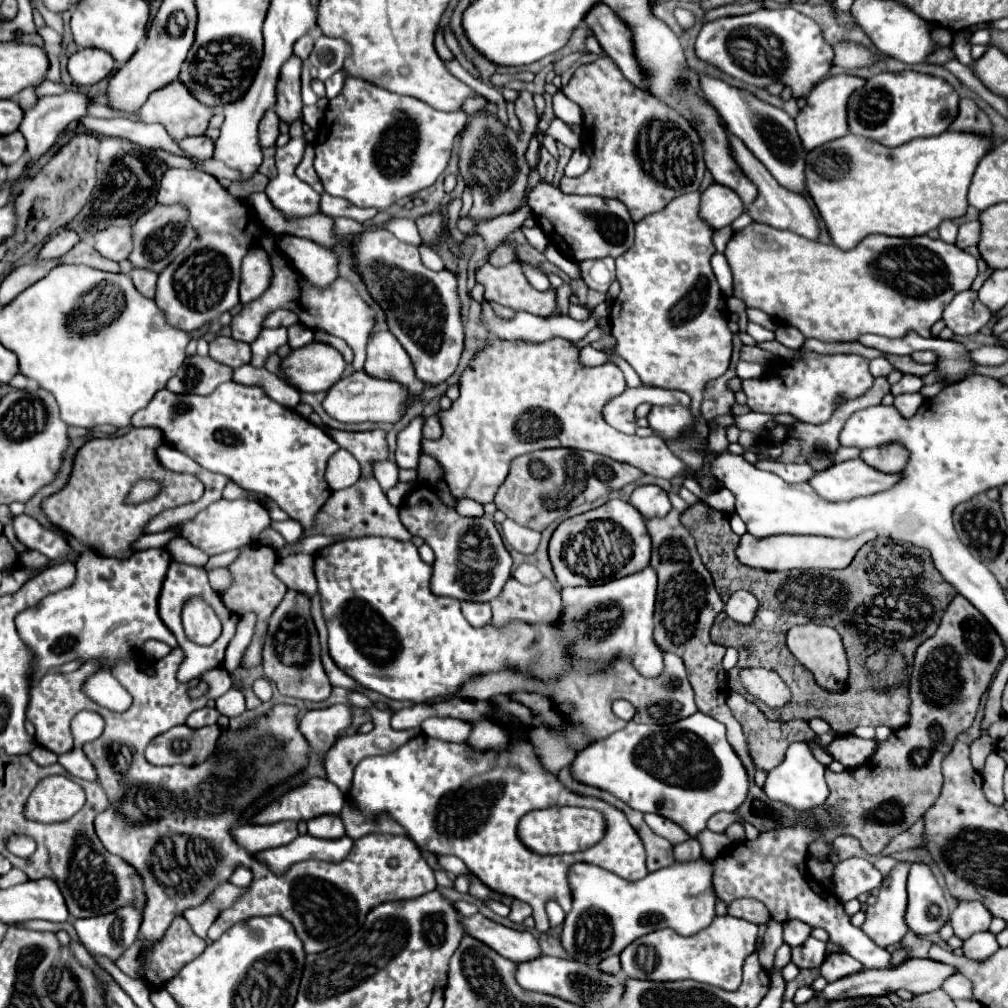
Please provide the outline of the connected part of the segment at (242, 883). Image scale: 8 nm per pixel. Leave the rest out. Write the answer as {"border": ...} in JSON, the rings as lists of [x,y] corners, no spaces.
{"border":[[[240,867],[240,869],[234,871],[229,882],[240,887],[248,887],[252,878],[253,875],[250,870]]]}

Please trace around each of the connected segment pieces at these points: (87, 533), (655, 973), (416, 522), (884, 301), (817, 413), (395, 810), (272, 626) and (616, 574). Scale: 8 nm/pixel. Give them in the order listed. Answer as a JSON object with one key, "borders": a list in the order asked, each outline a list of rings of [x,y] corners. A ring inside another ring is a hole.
{"borders":[[[[131,428],[119,438],[89,440],[75,458],[67,486],[43,500],[43,512],[55,526],[79,540],[87,540],[99,554],[115,558],[131,556],[131,544],[143,534],[143,526],[155,514],[195,502],[203,494],[203,484],[193,474],[177,474],[163,468],[157,458],[157,448],[163,444],[165,440],[159,428]],[[141,478],[157,480],[161,484],[161,494],[151,502],[125,504],[129,488]]],[[[717,916],[709,928],[687,938],[665,928],[635,940],[621,952],[621,968],[629,978],[637,980],[697,980],[723,990],[737,990],[743,962],[755,952],[757,938],[755,924],[733,916]]],[[[419,486],[399,508],[399,520],[435,552],[435,596],[467,602],[491,602],[511,576],[511,556],[489,516],[465,518],[447,508],[429,486]]],[[[759,222],[733,234],[725,258],[733,272],[733,294],[737,298],[749,308],[763,310],[775,318],[777,324],[797,326],[807,338],[817,338],[821,342],[855,342],[861,334],[899,338],[907,332],[931,338],[931,326],[941,320],[945,306],[959,292],[969,290],[977,276],[977,260],[971,254],[943,240],[931,240],[929,236],[893,238],[873,234],[859,246],[841,250]]],[[[799,350],[799,358],[792,362],[776,364],[767,376],[743,380],[743,392],[747,396],[747,406],[751,412],[767,414],[791,414],[799,422],[823,424],[831,418],[837,408],[837,400],[853,400],[863,396],[875,378],[867,372],[867,360],[857,354],[833,354],[823,356]]],[[[421,733],[415,737],[415,740],[409,740],[407,744],[403,744],[399,750],[391,754],[369,756],[361,760],[357,764],[357,772],[353,776],[349,794],[351,798],[347,798],[347,802],[357,806],[365,818],[371,818],[371,814],[391,816],[399,826],[403,826],[403,830],[417,844],[419,850],[427,850],[435,856],[457,856],[493,892],[527,902],[533,908],[533,920],[539,932],[547,932],[550,929],[546,913],[546,904],[549,900],[555,900],[565,912],[571,910],[571,890],[567,884],[567,870],[571,864],[591,862],[601,868],[607,868],[609,872],[621,876],[627,882],[641,880],[643,876],[649,874],[645,868],[643,844],[637,832],[627,822],[625,814],[597,798],[583,798],[569,792],[555,776],[541,770],[539,760],[535,758],[533,746],[529,742],[509,746],[505,752],[497,752],[497,754],[487,752],[483,756],[475,756],[473,752],[467,750],[467,744],[439,742]]],[[[287,592],[281,604],[275,608],[275,612],[269,618],[267,634],[265,634],[265,646],[263,646],[263,672],[265,678],[277,684],[277,690],[283,696],[291,698],[329,698],[331,684],[327,680],[327,674],[321,666],[319,658],[319,638],[317,630],[313,626],[311,614],[309,614],[311,602],[297,594]]],[[[613,498],[603,506],[585,514],[567,518],[553,532],[549,542],[549,558],[557,574],[557,582],[565,586],[595,586],[605,584],[649,566],[651,538],[645,528],[645,518],[635,506]]]]}

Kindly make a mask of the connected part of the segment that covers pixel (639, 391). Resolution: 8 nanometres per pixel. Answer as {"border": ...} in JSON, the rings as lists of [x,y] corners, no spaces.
{"border":[[[625,388],[623,394],[615,396],[615,400],[609,400],[603,406],[603,420],[611,424],[615,430],[634,434],[637,429],[635,408],[641,402],[651,402],[652,405],[683,405],[689,406],[691,398],[685,392],[679,390],[659,390],[659,388]]]}

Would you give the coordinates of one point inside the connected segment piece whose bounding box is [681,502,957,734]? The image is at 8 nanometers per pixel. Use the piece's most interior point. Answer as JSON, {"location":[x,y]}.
{"location":[892,587]}

